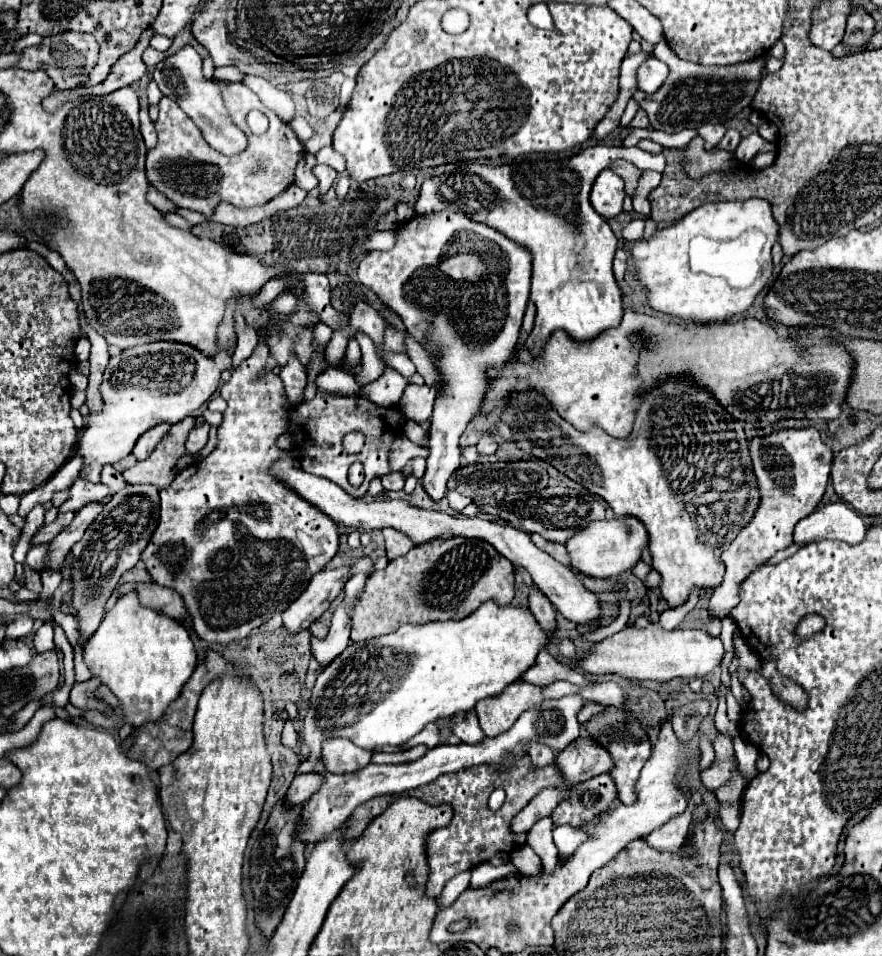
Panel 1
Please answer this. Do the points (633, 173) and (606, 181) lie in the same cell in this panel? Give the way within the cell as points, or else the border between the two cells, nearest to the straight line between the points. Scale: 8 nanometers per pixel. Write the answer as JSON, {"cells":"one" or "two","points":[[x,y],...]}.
{"cells":"two","points":[[610,168],[613,172],[615,172],[615,174],[618,174],[623,179],[626,194]]}

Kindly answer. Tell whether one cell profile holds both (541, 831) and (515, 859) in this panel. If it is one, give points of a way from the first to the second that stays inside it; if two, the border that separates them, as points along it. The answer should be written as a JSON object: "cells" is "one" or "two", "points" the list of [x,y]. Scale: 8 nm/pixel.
{"cells":"two","points":[[526,843],[529,846],[531,846],[531,848],[533,848],[533,850],[537,853],[537,856],[541,858],[541,862],[543,863],[542,870]]}

